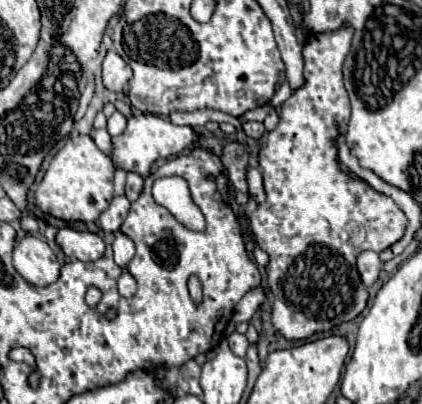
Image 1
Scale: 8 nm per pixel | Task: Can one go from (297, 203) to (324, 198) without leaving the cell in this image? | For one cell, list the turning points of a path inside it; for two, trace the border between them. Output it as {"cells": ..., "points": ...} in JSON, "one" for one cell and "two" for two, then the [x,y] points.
{"cells":"one","points":[[311,206]]}

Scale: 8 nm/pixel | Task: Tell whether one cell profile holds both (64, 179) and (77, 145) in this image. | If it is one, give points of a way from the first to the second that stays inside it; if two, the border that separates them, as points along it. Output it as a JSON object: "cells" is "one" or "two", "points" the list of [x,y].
{"cells":"one","points":[[74,162]]}

